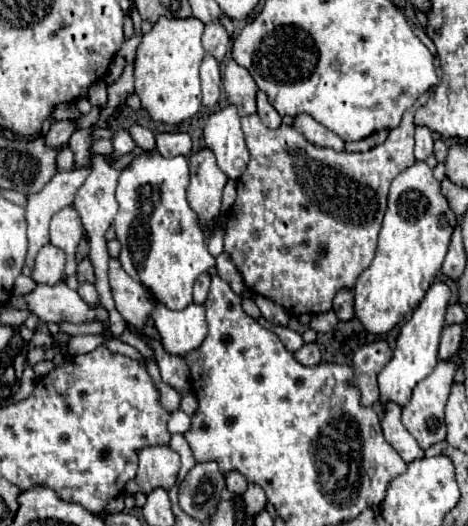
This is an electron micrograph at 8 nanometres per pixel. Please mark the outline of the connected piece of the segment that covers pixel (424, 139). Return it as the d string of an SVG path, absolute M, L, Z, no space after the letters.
M427 127L415 129L415 159L425 161L433 153L433 133Z

